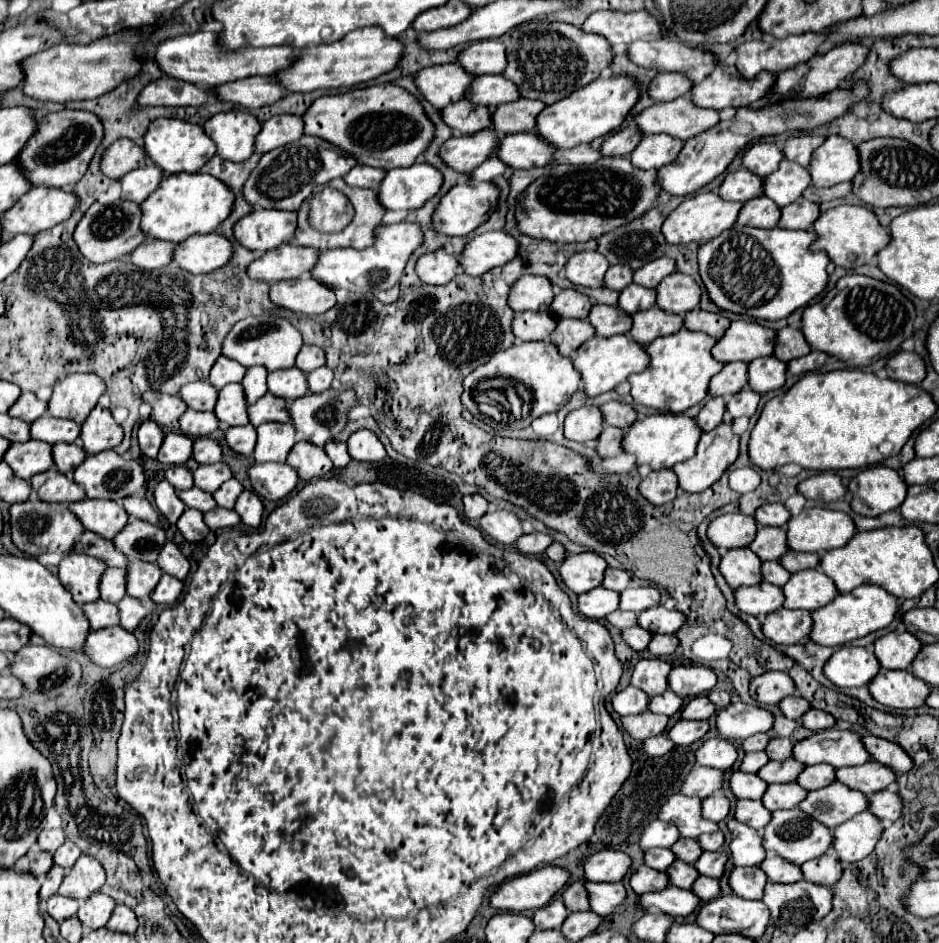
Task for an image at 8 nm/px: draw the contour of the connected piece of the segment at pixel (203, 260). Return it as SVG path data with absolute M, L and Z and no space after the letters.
M212 232L194 234L192 238L180 242L174 252L174 262L186 272L204 274L226 266L232 256L234 256L232 242L226 236Z

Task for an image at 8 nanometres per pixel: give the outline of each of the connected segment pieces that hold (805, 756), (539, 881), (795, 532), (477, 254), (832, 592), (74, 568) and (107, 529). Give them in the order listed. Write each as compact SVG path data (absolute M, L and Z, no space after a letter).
M834 728L820 730L810 738L796 742L792 756L808 766L826 762L834 768L858 766L872 760L858 732L834 730Z
M544 866L530 874L522 874L506 880L490 898L494 908L524 912L546 906L556 892L560 892L570 880L570 872L562 866Z
M808 508L802 510L798 516L794 516L788 526L786 526L786 534L788 534L788 546L790 550L796 552L816 552L816 554L824 554L832 548L840 548L846 546L850 542L850 538L856 534L856 524L854 520L842 512L842 510L828 510L828 508Z
M506 230L484 232L466 244L460 266L470 276L480 276L496 266L504 266L518 254L518 242Z
M802 570L792 574L792 578L784 584L784 608L800 608L814 612L824 604L832 602L838 596L838 590L824 572L818 570Z
M70 552L60 562L58 578L72 594L76 604L86 604L100 598L100 578L108 566L100 558Z
M80 500L70 504L70 510L78 516L86 530L104 534L104 538L114 538L126 524L126 510L114 500Z

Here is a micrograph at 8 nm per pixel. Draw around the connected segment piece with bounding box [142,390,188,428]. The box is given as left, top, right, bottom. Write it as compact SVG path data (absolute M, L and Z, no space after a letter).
M146 392L142 396L144 402L148 402L154 410L154 420L160 424L160 426L174 426L178 422L178 418L186 412L186 404L182 402L180 396L170 396L170 394L162 394L162 392Z

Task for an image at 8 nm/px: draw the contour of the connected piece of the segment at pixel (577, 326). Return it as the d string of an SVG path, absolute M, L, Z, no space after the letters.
M560 320L550 340L558 346L560 354L574 356L576 350L594 334L596 330L590 326L588 320Z

